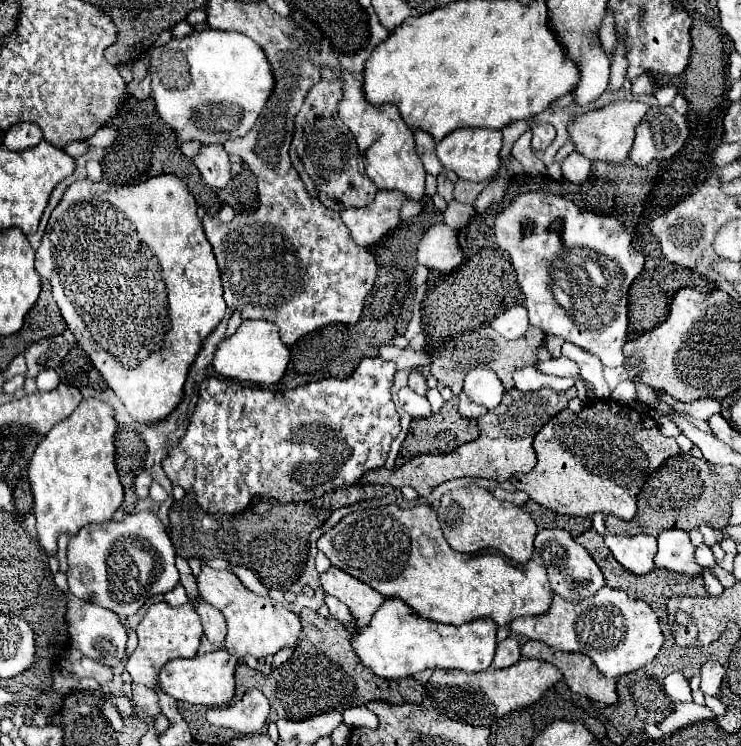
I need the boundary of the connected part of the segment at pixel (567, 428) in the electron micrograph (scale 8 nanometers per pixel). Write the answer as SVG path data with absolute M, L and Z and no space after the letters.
M611 399L589 403L579 413L563 409L541 427L533 439L533 449L537 453L537 465L525 475L511 477L511 483L517 491L525 491L535 503L561 515L585 517L593 513L611 513L625 521L635 517L637 493L649 471L655 471L667 457L679 453L677 441L673 441L673 437L663 437L657 423L649 415L637 413L635 409L629 409Z

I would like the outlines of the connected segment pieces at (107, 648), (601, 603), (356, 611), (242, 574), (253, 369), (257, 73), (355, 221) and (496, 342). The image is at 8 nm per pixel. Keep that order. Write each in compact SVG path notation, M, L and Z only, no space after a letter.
M65 595L67 597L67 631L69 631L69 641L73 649L79 649L85 657L115 667L127 657L127 633L121 623L121 619L97 605L91 605L87 601L77 599L75 595Z
M603 587L593 597L577 603L553 597L551 609L543 617L523 617L509 625L513 635L537 639L559 651L579 651L593 659L605 677L621 677L653 661L663 645L663 631L657 613L643 601L629 599L625 591Z
M329 567L321 575L321 585L327 591L327 595L337 597L351 609L351 613L357 617L359 625L367 625L367 619L371 619L371 615L383 603L381 593L377 593L375 589L371 589L357 577L349 575L343 569L337 569L337 567Z
M233 567L231 571L233 571L253 593L257 593L257 595L269 595L269 589L267 589L265 585L261 585L259 579L257 579L247 567Z
M245 319L235 335L219 343L213 357L213 369L219 375L237 381L263 383L263 385L277 383L283 377L287 363L289 363L289 349L283 345L279 337L279 329L273 323L257 321L257 319Z
M205 29L199 33L193 31L183 39L171 39L161 47L153 47L149 59L151 59L149 75L151 75L155 111L175 131L177 145L189 141L201 141L201 145L223 145L229 139L245 135L253 127L253 121L257 121L275 83L263 49L259 49L255 41L239 33L227 33L215 29Z
M377 191L373 203L363 209L345 209L341 211L341 219L351 231L353 241L367 247L397 227L403 203L405 199L399 191Z
M493 327L489 329L473 329L473 333L463 333L463 337L455 337L451 341L443 341L443 345L433 353L433 361L429 365L429 373L439 379L445 387L449 387L455 395L461 393L463 387L463 377L467 371L473 367L487 367L495 371L495 375L501 379L505 391L513 389L513 373L521 367L535 365L537 363L537 349L543 345L543 341L519 341L517 335L503 335L501 331L495 331Z

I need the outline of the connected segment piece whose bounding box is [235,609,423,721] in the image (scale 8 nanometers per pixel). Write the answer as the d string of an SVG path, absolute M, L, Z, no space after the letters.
M303 609L301 617L301 635L299 645L293 649L293 655L287 663L277 669L271 669L267 675L241 663L237 667L237 695L247 693L249 689L259 689L271 703L269 721L293 719L303 721L313 715L329 711L345 711L347 707L367 705L369 701L387 701L387 703L421 703L423 687L413 679L387 681L375 677L353 653L349 645L349 633L343 631L343 625L333 617L323 619L317 611Z

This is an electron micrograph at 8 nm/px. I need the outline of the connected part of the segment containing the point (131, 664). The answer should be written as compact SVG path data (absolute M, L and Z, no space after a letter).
M159 601L149 607L143 621L137 625L137 635L139 635L139 645L135 653L127 659L125 669L131 675L131 683L139 683L139 685L153 689L155 677L167 661L179 659L179 657L183 659L195 657L201 637L203 637L203 627L201 627L199 613L189 603L181 607L173 607L167 601Z

